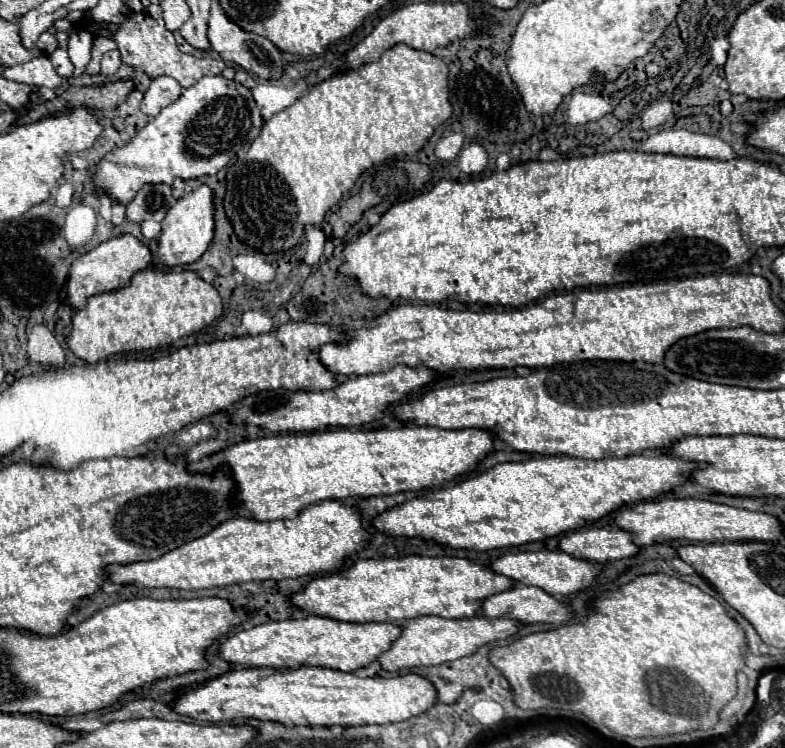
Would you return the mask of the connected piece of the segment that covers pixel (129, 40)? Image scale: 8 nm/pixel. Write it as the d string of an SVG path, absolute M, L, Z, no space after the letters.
M133 12L119 28L119 32L115 34L113 38L117 42L117 48L119 48L119 54L121 54L121 60L123 64L135 68L137 72L143 72L147 74L149 78L157 78L157 76L171 76L175 78L183 88L189 88L193 86L203 74L207 72L223 72L225 70L225 62L217 62L217 60L199 60L199 58L193 58L189 54L183 54L177 50L175 46L174 34L171 34L167 28L165 28L165 22L163 18L151 18L147 12Z

